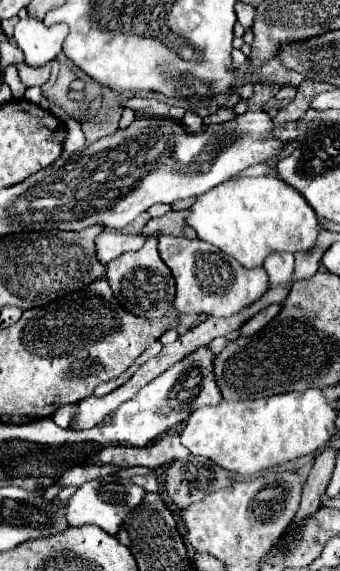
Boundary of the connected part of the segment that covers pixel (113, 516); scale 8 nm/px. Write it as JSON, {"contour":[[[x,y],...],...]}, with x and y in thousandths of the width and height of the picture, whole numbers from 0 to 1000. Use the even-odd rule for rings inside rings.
{"contour":[[[347,828],[335,832],[306,832],[288,839],[271,839],[259,846],[247,846],[241,853],[224,856],[224,863],[200,874],[194,881],[194,909],[200,919],[288,919],[294,926],[306,926],[324,937],[341,937],[365,902],[400,884],[412,881],[412,874],[424,870],[424,856],[412,849],[400,849],[382,835],[359,835]]]}

